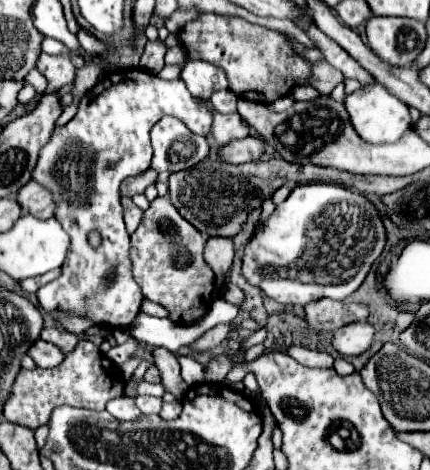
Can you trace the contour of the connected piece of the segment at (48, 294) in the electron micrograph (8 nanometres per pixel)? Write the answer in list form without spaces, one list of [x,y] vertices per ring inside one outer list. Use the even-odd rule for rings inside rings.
[[[144,69],[106,73],[102,81],[98,81],[98,85],[90,89],[90,93],[86,93],[86,97],[80,101],[80,107],[74,119],[54,129],[52,139],[40,151],[40,159],[32,173],[32,179],[36,179],[38,183],[42,183],[54,193],[54,199],[58,205],[56,219],[60,221],[64,231],[70,235],[70,249],[62,265],[62,275],[56,281],[36,291],[38,301],[46,311],[70,309],[70,311],[90,317],[96,325],[106,325],[106,327],[128,327],[132,319],[138,315],[140,303],[144,297],[138,289],[138,283],[134,281],[130,273],[130,253],[128,253],[130,235],[126,233],[126,225],[122,219],[122,203],[120,203],[118,187],[126,177],[142,173],[150,167],[150,159],[152,159],[150,129],[164,115],[178,117],[184,123],[188,121],[190,131],[198,135],[208,135],[212,127],[212,107],[204,101],[194,99],[182,79],[166,81]],[[92,229],[100,231],[102,235],[102,245],[98,249],[88,247],[88,241],[86,241]]]

